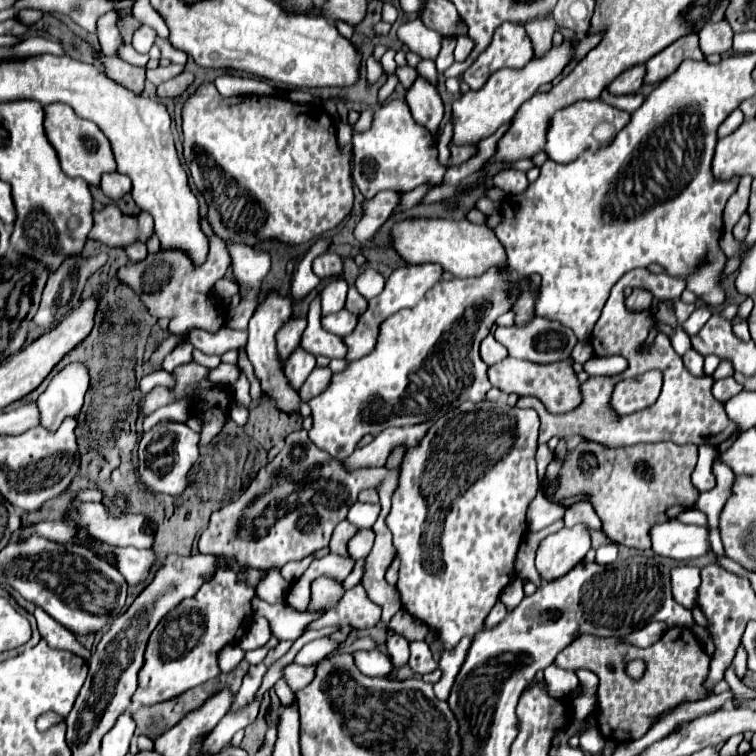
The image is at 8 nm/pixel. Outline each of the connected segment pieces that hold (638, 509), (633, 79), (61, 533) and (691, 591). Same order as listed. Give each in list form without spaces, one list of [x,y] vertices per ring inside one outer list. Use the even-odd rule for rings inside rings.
[[[594,441],[582,443],[576,449],[568,453],[564,459],[564,467],[560,473],[560,489],[556,493],[556,499],[562,497],[576,497],[586,495],[590,497],[590,503],[598,517],[604,521],[604,533],[626,547],[634,549],[650,549],[650,529],[656,523],[664,523],[670,519],[678,519],[680,513],[694,509],[700,491],[694,487],[690,475],[694,471],[698,459],[698,447],[696,445],[674,445],[670,441],[666,443],[642,443],[632,447],[604,447]]]
[[[636,65],[634,69],[628,69],[618,77],[618,81],[610,83],[608,93],[610,95],[626,95],[626,93],[636,93],[642,87],[642,77],[644,77],[644,65]]]
[[[46,521],[46,523],[38,523],[38,525],[23,529],[20,538],[26,539],[32,534],[36,534],[40,537],[46,537],[46,539],[52,539],[52,541],[72,543],[74,533],[76,533],[76,529],[68,529],[62,521]]]
[[[678,565],[670,573],[672,577],[672,595],[674,599],[692,609],[696,601],[696,589],[700,585],[700,569],[696,565]]]

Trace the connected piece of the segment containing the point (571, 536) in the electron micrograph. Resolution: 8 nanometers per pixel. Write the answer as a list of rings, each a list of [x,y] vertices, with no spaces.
[[[578,523],[574,527],[564,527],[562,531],[548,535],[536,553],[536,569],[544,581],[554,581],[566,575],[584,555],[590,551],[590,527]]]

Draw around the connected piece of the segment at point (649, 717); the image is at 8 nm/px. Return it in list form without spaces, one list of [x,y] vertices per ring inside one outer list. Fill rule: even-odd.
[[[672,627],[666,629],[664,635],[650,647],[646,649],[638,649],[630,643],[624,643],[622,637],[594,637],[594,635],[580,635],[578,639],[574,639],[566,649],[562,649],[562,653],[558,653],[556,657],[556,665],[562,669],[578,669],[578,667],[586,667],[590,671],[594,671],[600,679],[600,687],[598,687],[598,729],[606,739],[612,741],[632,741],[632,739],[640,739],[652,725],[650,721],[654,721],[654,717],[658,717],[658,713],[664,713],[666,709],[672,709],[684,701],[696,701],[706,697],[706,693],[702,693],[702,681],[706,679],[708,673],[708,665],[710,665],[710,657],[704,651],[704,647],[700,645],[700,639],[686,627]],[[630,659],[644,659],[646,661],[646,675],[640,681],[630,679],[624,673],[624,665]]]

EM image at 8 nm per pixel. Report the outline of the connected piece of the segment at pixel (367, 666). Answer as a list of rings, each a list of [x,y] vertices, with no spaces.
[[[378,649],[372,651],[354,651],[352,653],[356,667],[364,673],[364,675],[374,675],[374,677],[386,677],[392,669],[392,661],[388,655],[384,655]]]

